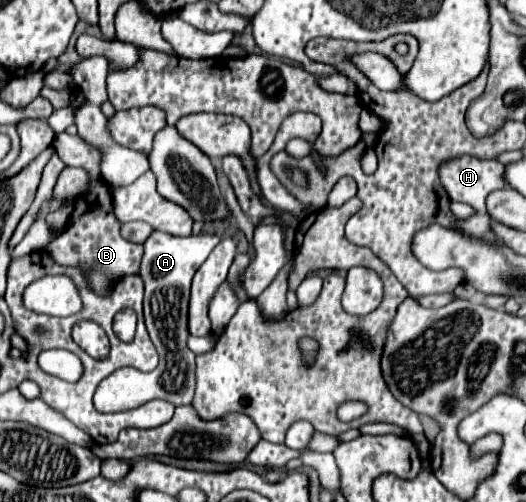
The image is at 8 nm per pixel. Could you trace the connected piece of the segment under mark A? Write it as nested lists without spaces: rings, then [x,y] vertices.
[[[154,231],[144,243],[144,259],[140,277],[144,281],[144,321],[148,335],[162,357],[162,373],[142,373],[138,387],[128,389],[128,373],[112,373],[106,377],[94,395],[94,407],[100,411],[136,409],[152,399],[164,399],[172,405],[190,405],[196,389],[194,353],[186,347],[188,339],[188,299],[190,283],[196,269],[206,261],[210,251],[220,243],[216,235],[174,237]]]

